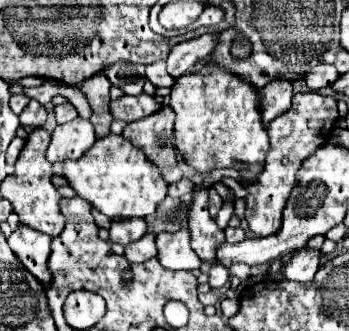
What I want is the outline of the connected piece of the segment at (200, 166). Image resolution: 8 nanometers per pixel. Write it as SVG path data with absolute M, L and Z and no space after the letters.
M215 60L191 74L183 74L175 80L171 88L171 108L175 110L175 146L185 156L185 160L199 172L211 172L215 168L235 168L259 174L269 152L269 136L261 120L261 92L247 82L243 76L225 70Z

